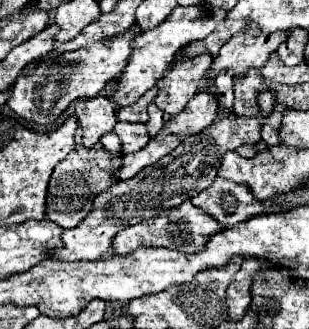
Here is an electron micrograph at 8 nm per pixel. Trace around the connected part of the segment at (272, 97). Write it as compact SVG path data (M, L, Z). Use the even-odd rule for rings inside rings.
M270 90L260 92L260 96L258 96L258 106L262 108L262 116L270 116L272 110L274 110L274 106L276 106L276 94L270 92Z

